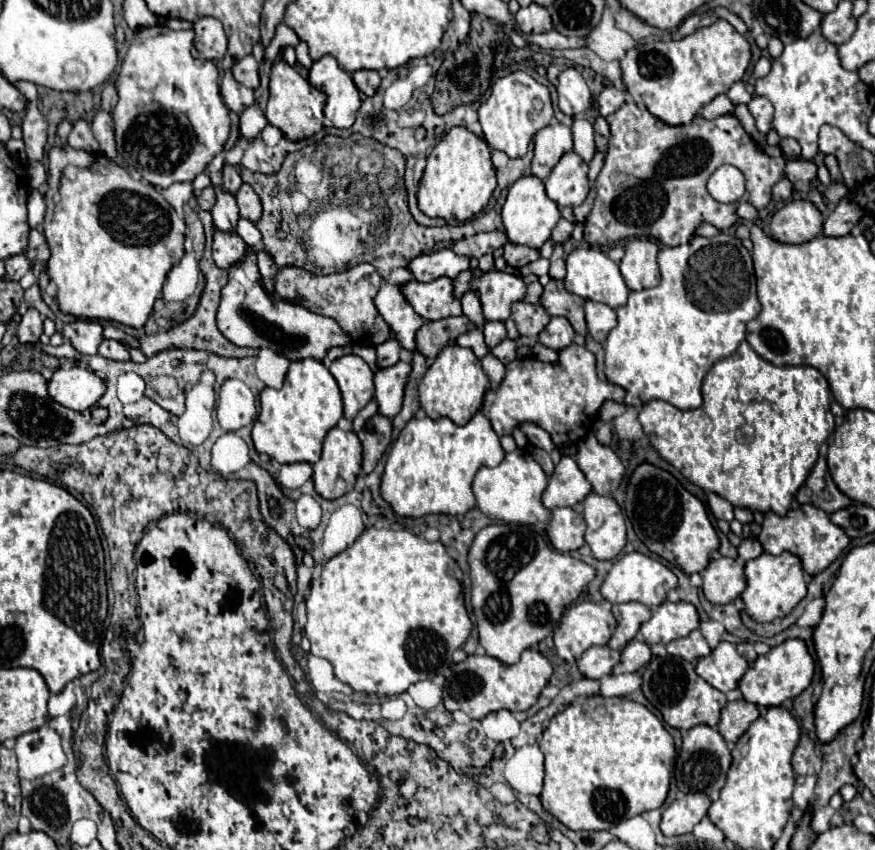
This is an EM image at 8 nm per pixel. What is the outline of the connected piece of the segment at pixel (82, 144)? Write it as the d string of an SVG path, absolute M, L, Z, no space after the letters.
M79 118L73 124L73 130L71 130L67 142L73 148L83 148L83 150L89 150L89 152L97 152L99 150L99 144L97 144L97 140L91 134L91 126L83 118Z

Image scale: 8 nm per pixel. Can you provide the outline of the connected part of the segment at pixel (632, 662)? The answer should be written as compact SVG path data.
M631 640L623 650L621 650L621 660L613 668L613 674L623 674L623 672L637 672L641 670L651 658L651 650L645 642Z

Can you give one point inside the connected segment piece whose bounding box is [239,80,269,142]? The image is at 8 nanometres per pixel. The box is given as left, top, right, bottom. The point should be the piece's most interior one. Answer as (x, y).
(253, 120)

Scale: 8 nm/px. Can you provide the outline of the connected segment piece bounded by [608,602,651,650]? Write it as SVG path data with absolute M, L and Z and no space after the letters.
M625 602L613 606L613 616L617 627L608 646L613 650L621 650L639 632L639 626L651 618L651 610L641 602Z

